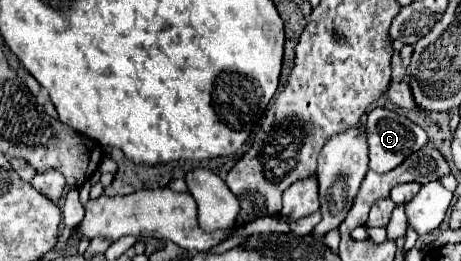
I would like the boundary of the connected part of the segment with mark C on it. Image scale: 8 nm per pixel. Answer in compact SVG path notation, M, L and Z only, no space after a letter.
M379 107L369 113L365 133L367 133L367 145L369 145L369 169L375 173L393 171L411 153L417 153L429 141L427 133L419 125L415 125L413 121L409 121L403 115L397 115L389 109L379 109Z

